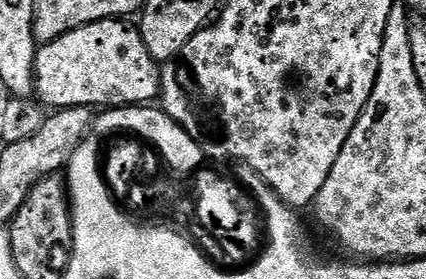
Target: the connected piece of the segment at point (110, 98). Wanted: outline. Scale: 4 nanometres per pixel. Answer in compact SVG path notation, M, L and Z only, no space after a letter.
M122 19L96 21L92 25L72 29L72 33L64 33L64 37L56 41L41 44L34 57L34 89L37 98L50 109L113 109L153 104L158 90L163 90L164 75L163 72L158 72L158 60L148 53L141 30L137 26L129 27L126 23L129 22Z

